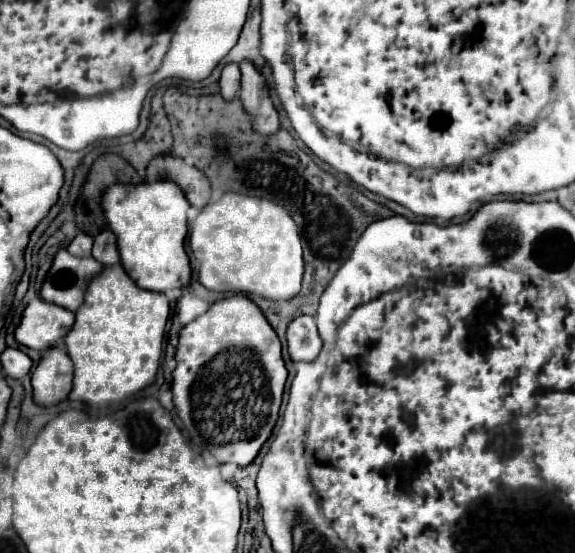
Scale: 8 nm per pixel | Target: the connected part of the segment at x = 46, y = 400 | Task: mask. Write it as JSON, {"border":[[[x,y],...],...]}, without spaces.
{"border":[[[56,345],[40,353],[40,361],[32,371],[34,401],[38,405],[54,405],[68,397],[72,387],[72,363],[68,353]]]}

